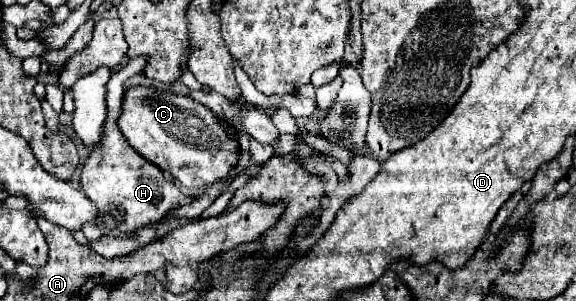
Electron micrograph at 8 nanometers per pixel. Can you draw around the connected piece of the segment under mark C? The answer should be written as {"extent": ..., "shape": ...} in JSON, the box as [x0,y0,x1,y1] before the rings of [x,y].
{"extent":[118,87,240,189],"shape":[[[150,87],[126,91],[118,127],[146,161],[170,173],[188,189],[200,189],[224,179],[240,157],[238,135],[230,125],[222,123],[206,105],[168,91],[158,93]]]}

